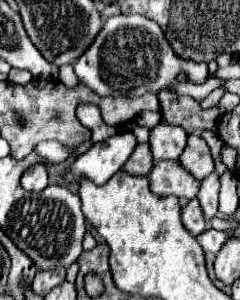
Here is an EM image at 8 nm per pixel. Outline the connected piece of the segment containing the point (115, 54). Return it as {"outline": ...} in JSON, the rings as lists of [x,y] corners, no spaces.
{"outline":[[[111,16],[105,20],[103,30],[99,32],[99,36],[95,38],[95,42],[89,46],[89,50],[75,62],[75,72],[79,76],[79,80],[83,84],[87,84],[91,90],[95,90],[101,96],[143,96],[145,92],[159,92],[159,90],[167,90],[169,84],[177,82],[177,74],[185,72],[185,60],[179,58],[173,48],[169,46],[169,42],[163,36],[163,30],[159,28],[159,24],[151,22],[147,16]]]}

